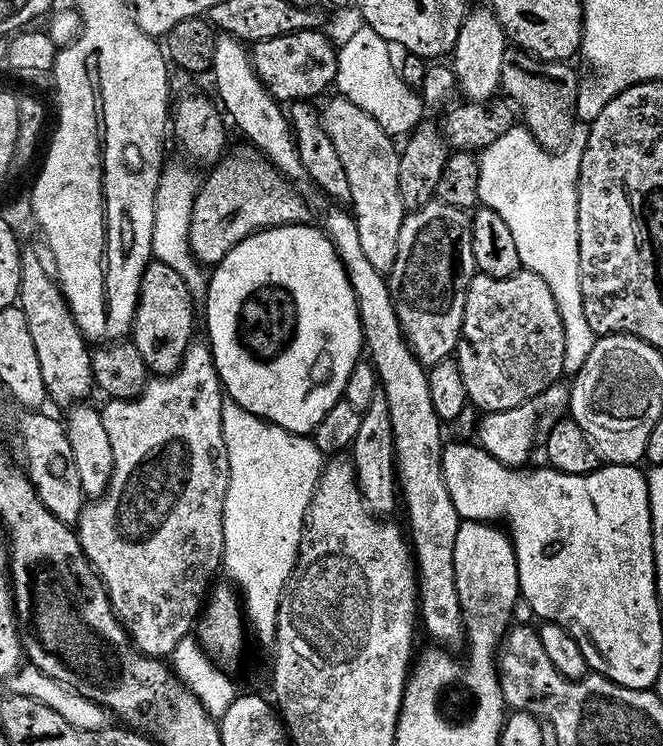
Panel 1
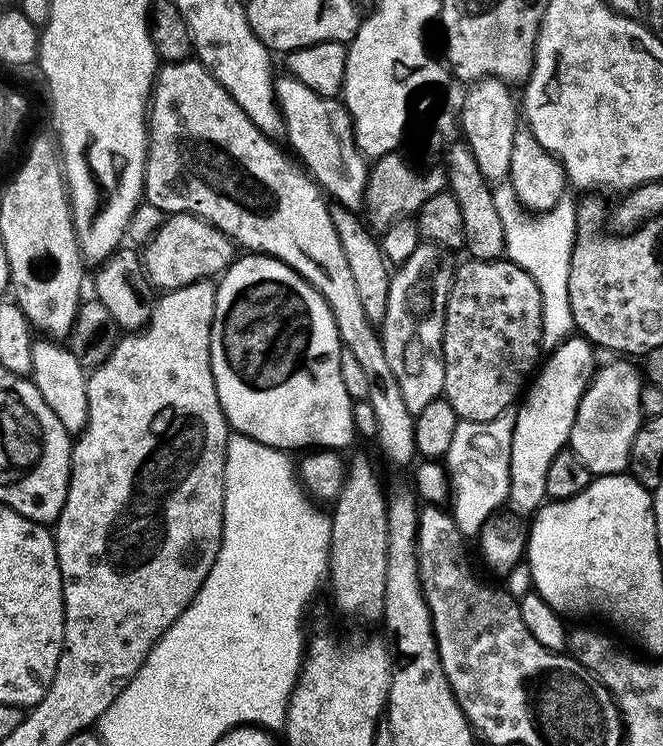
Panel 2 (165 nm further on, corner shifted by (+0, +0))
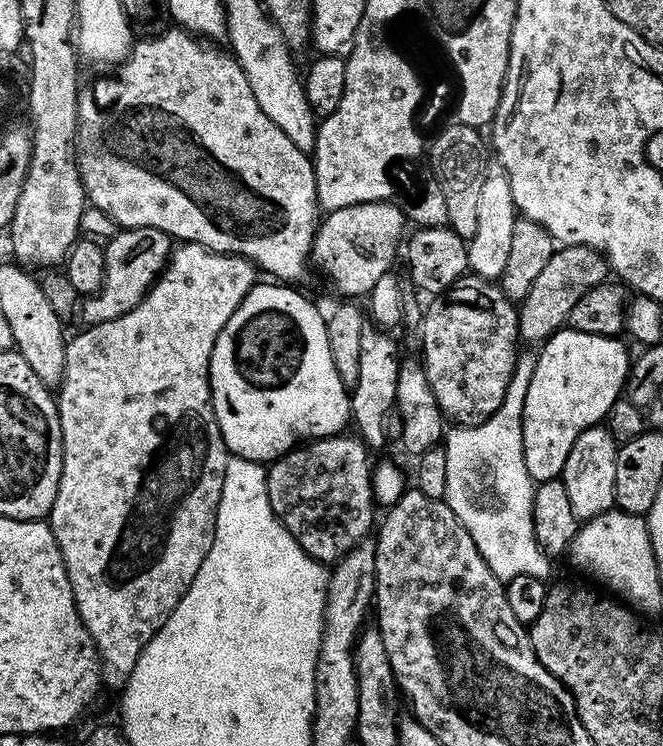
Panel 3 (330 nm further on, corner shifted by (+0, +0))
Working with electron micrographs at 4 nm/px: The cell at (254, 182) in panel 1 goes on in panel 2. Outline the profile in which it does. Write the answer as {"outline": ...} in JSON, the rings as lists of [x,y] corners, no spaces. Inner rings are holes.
{"outline":[[[173,212],[161,222],[160,229],[153,232],[152,239],[143,245],[144,273],[156,290],[190,286],[199,280],[219,277],[237,252],[237,245],[232,239],[210,222],[189,212]]]}

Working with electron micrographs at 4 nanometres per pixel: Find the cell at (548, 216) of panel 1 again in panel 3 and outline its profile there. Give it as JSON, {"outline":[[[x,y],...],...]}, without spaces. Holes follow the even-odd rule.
{"outline":[[[534,350],[517,353],[506,396],[486,422],[452,426],[444,436],[446,494],[443,500],[462,522],[491,572],[506,584],[522,574],[545,581],[552,564],[534,536],[536,482],[526,470],[525,452],[522,450],[522,410],[525,409],[526,393],[530,390],[530,378],[534,378],[538,356]]]}

